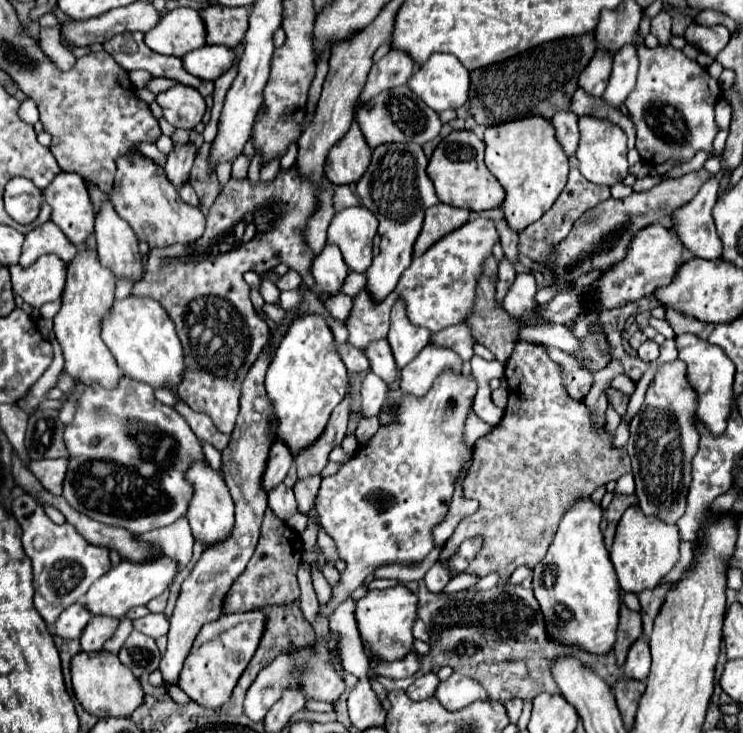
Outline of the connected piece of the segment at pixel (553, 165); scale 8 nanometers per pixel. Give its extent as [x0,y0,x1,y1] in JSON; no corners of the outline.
[485,115,569,231]

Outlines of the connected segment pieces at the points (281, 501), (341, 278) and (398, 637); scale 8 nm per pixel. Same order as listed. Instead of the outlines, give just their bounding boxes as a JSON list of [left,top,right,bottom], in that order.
[[269,483,297,521],[311,245,349,299],[355,585,417,661]]

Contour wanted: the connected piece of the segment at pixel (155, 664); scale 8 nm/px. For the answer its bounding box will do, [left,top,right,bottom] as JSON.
[119,631,161,677]

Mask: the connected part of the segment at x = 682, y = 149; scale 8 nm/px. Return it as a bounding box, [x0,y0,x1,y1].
[627,43,721,165]

